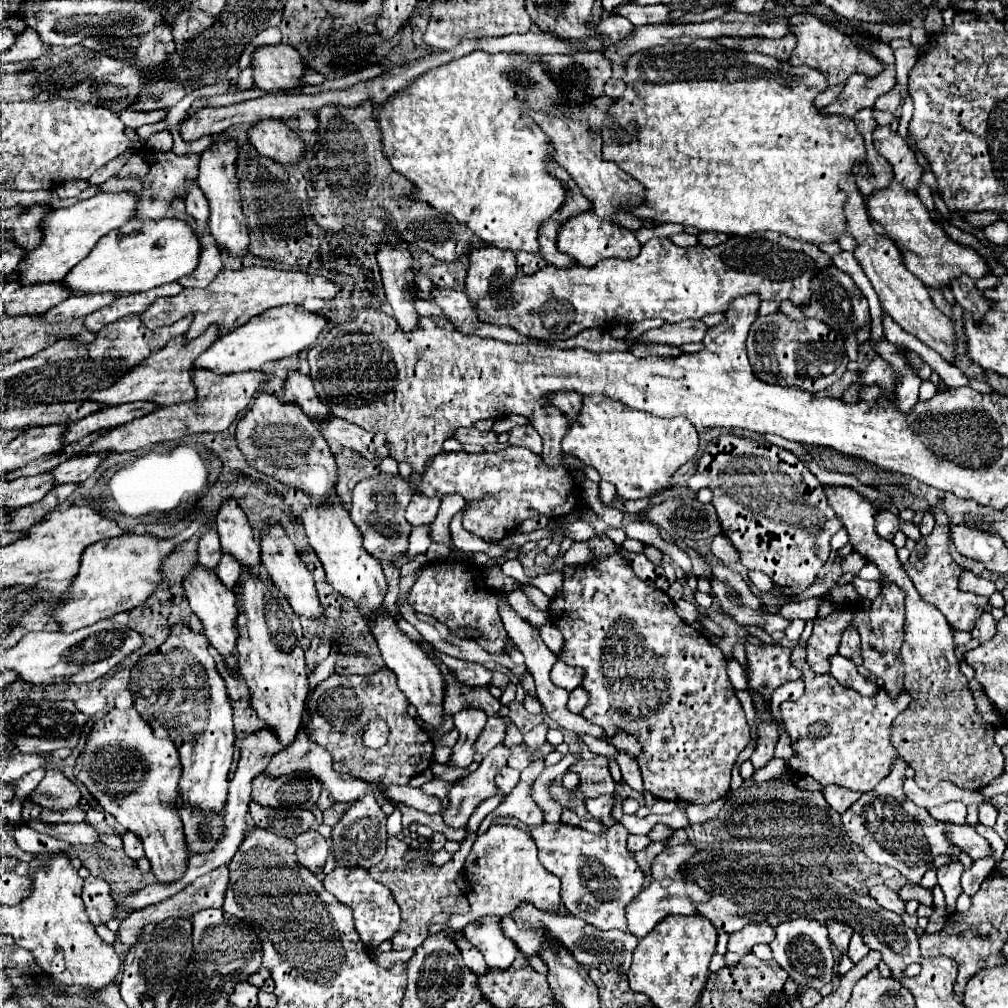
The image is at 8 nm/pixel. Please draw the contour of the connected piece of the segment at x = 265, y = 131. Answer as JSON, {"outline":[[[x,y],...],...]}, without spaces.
{"outline":[[[259,120],[249,128],[249,142],[257,148],[261,156],[273,158],[277,162],[299,162],[303,158],[301,138],[287,128],[283,120]]]}

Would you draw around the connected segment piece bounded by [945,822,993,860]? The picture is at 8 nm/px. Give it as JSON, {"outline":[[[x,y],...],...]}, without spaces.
{"outline":[[[945,822],[945,836],[953,846],[963,848],[963,852],[967,852],[973,860],[993,854],[987,840],[983,836],[979,836],[973,826]]]}

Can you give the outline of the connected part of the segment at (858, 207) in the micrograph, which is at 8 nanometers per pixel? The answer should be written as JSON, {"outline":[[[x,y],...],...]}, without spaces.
{"outline":[[[841,180],[839,188],[845,190],[849,196],[843,206],[845,206],[845,218],[849,224],[847,230],[857,242],[857,246],[853,250],[855,260],[861,264],[861,268],[865,270],[865,276],[869,278],[871,286],[879,294],[883,312],[889,314],[905,332],[917,336],[921,342],[931,346],[947,362],[953,364],[953,360],[955,360],[955,334],[953,334],[951,320],[935,308],[935,304],[929,296],[929,290],[923,286],[923,282],[905,268],[905,264],[901,260],[901,252],[895,246],[895,242],[889,240],[887,236],[877,234],[871,228],[869,214],[867,214],[867,208],[865,208],[865,202],[863,202],[863,196],[861,196],[857,184],[851,180]]]}

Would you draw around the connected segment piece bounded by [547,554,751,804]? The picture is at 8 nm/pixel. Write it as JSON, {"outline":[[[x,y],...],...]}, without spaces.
{"outline":[[[611,556],[611,558],[593,558],[591,562],[573,566],[567,564],[563,568],[563,588],[561,592],[551,600],[549,608],[549,620],[561,630],[563,634],[563,648],[559,658],[565,664],[571,666],[581,666],[585,670],[583,676],[583,690],[589,696],[587,706],[581,710],[581,716],[585,720],[589,720],[595,726],[601,726],[609,738],[615,736],[617,730],[623,730],[627,734],[631,734],[633,738],[637,738],[637,742],[641,744],[641,754],[637,756],[639,762],[639,770],[643,774],[643,782],[645,782],[645,790],[651,792],[655,798],[663,798],[663,800],[671,800],[671,802],[691,802],[691,804],[709,804],[719,800],[721,796],[725,796],[725,792],[729,790],[729,782],[731,782],[731,768],[739,756],[739,752],[745,750],[745,746],[751,742],[751,732],[745,720],[745,712],[733,692],[733,686],[729,682],[727,670],[725,670],[725,656],[721,654],[721,650],[709,642],[709,638],[699,632],[693,630],[687,622],[683,622],[677,612],[675,612],[675,602],[663,592],[657,590],[649,584],[645,584],[643,580],[639,580],[631,568],[631,564],[627,560],[623,560],[621,556]]]}

